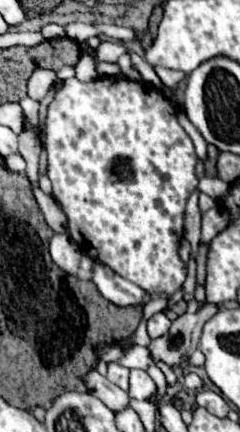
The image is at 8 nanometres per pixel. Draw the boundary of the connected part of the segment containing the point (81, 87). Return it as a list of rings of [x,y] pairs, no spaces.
[[[77,78],[65,80],[63,88],[55,94],[53,102],[47,108],[47,118],[45,118],[45,150],[47,150],[47,176],[53,184],[53,198],[61,204],[67,220],[69,220],[69,236],[77,242],[77,246],[95,262],[109,266],[115,274],[127,278],[129,282],[141,286],[143,290],[151,294],[173,294],[185,280],[187,268],[179,258],[179,244],[183,238],[183,214],[185,214],[185,204],[187,198],[195,192],[197,188],[197,178],[195,178],[195,162],[197,154],[193,148],[191,138],[187,132],[181,128],[175,116],[175,106],[151,84],[147,82],[137,82],[137,80],[127,80],[127,78],[95,78],[91,82],[79,82]]]

